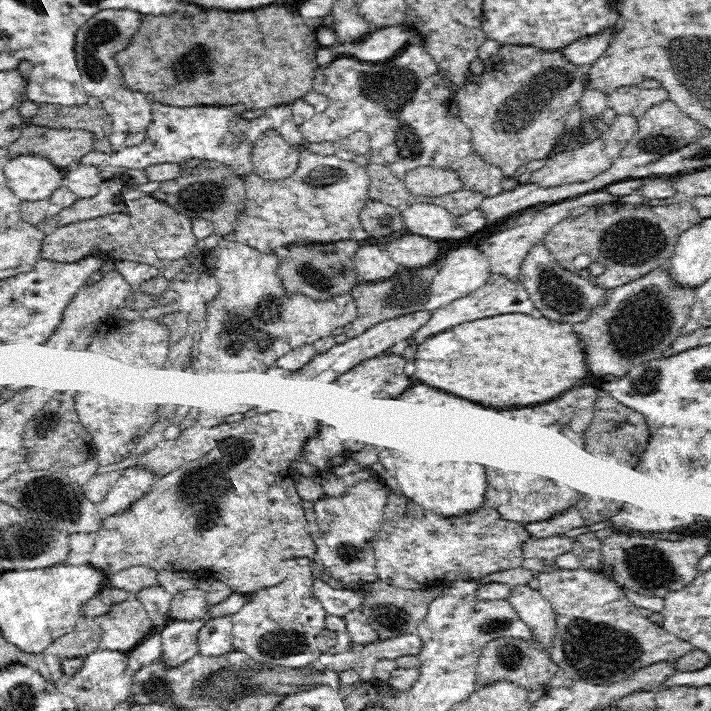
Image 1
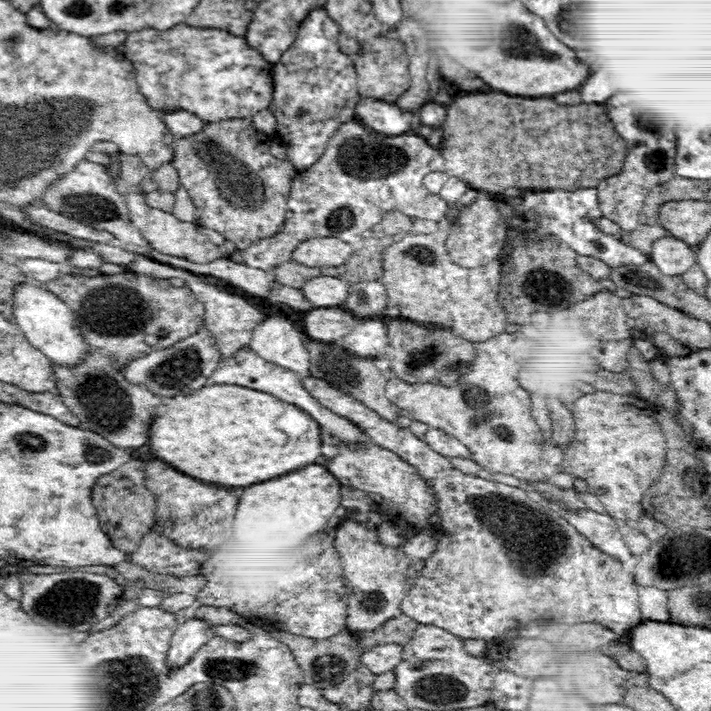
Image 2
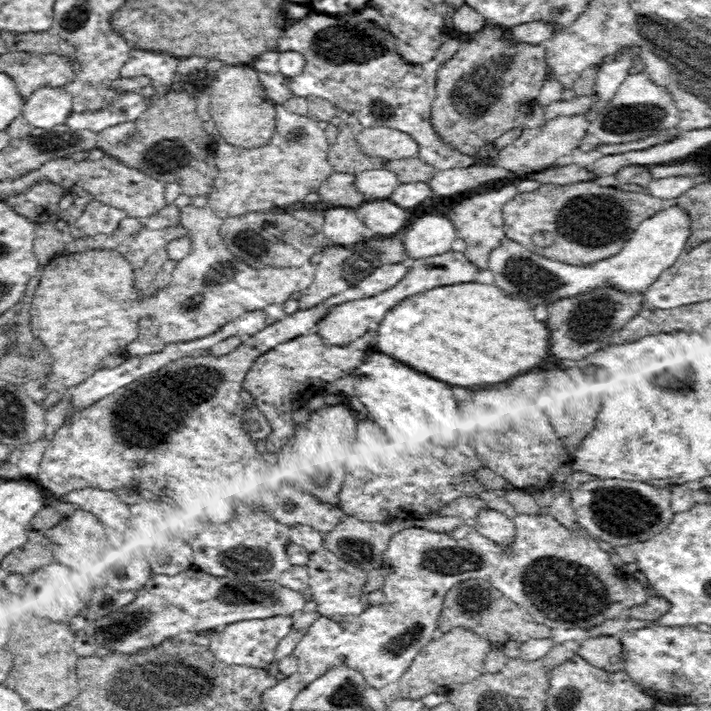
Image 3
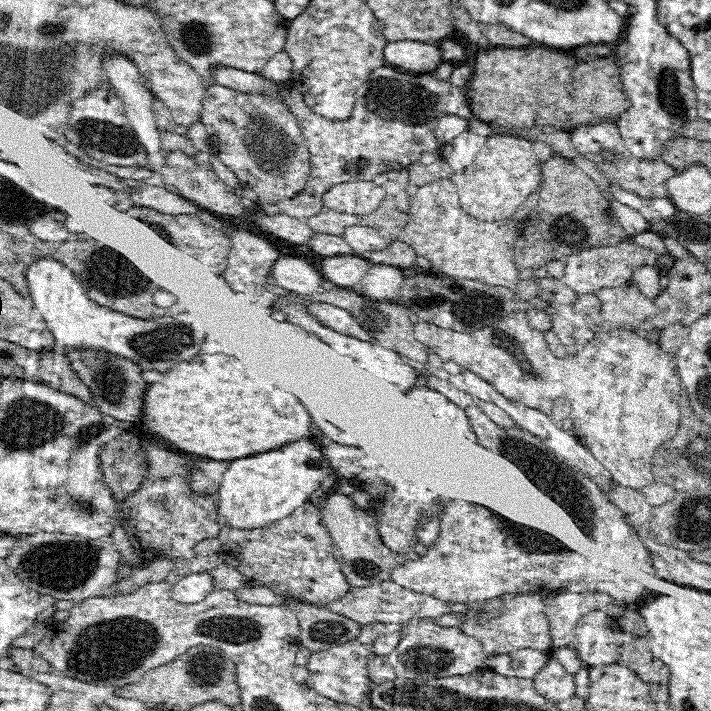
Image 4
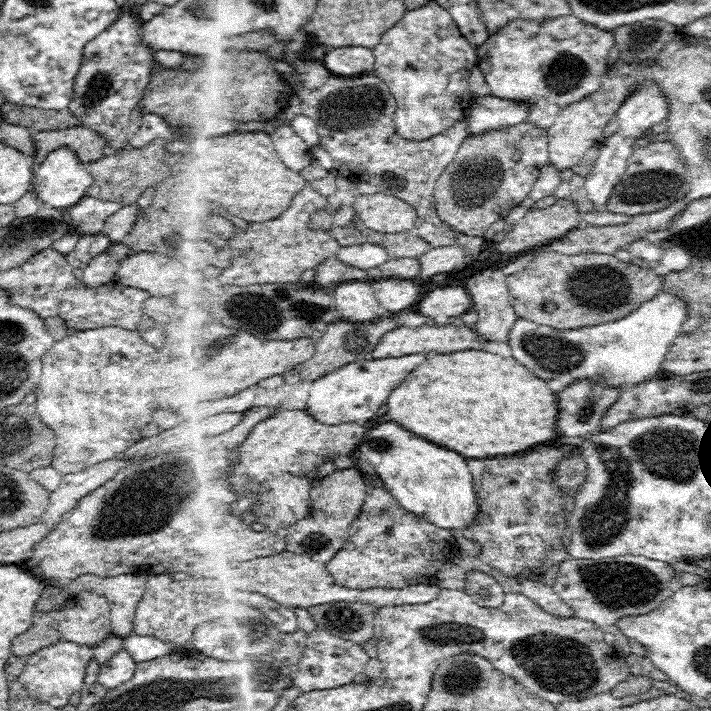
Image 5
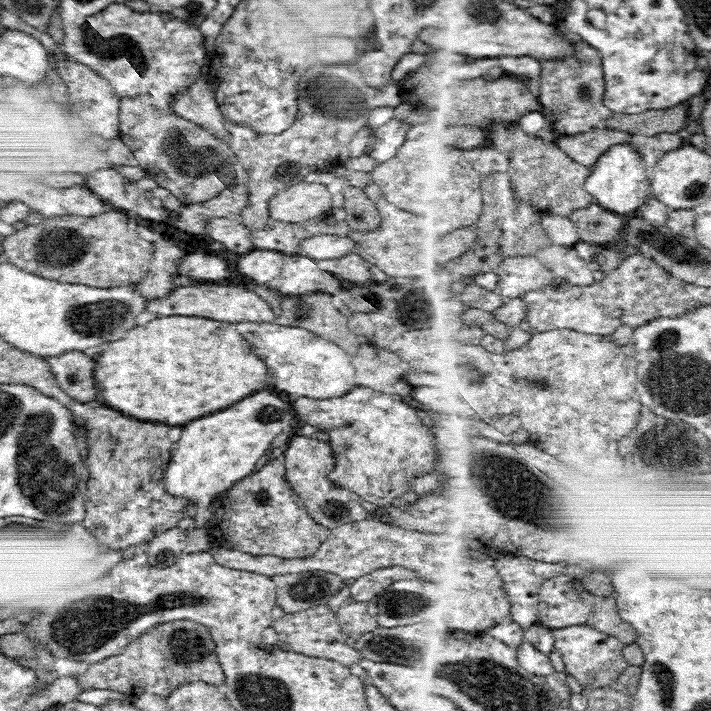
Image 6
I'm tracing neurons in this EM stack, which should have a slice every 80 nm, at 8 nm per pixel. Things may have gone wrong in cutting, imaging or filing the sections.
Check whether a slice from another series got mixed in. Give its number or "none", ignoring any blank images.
none

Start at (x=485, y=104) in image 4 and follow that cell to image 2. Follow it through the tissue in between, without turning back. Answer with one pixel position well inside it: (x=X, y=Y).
(x=491, y=141)

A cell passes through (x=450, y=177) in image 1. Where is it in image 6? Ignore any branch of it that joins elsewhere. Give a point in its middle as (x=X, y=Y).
(x=305, y=200)

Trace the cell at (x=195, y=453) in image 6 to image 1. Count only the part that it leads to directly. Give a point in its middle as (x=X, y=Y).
(x=441, y=479)

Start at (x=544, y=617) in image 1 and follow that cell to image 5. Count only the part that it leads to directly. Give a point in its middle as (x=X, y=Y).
(x=485, y=591)

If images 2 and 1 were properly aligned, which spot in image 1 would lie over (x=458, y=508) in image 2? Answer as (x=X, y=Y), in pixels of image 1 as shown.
(x=272, y=450)

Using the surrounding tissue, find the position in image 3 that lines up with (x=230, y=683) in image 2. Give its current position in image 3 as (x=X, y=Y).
(x=451, y=576)

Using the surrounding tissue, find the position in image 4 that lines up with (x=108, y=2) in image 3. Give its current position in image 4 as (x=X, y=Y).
(x=648, y=86)

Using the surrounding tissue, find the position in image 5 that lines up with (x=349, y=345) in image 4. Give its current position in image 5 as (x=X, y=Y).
(x=379, y=371)

